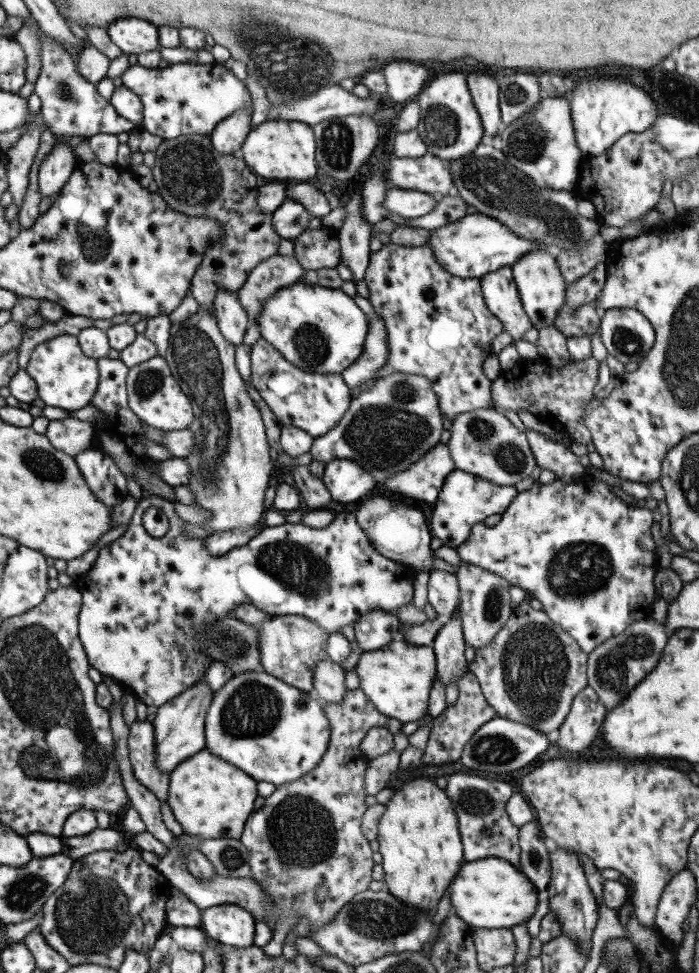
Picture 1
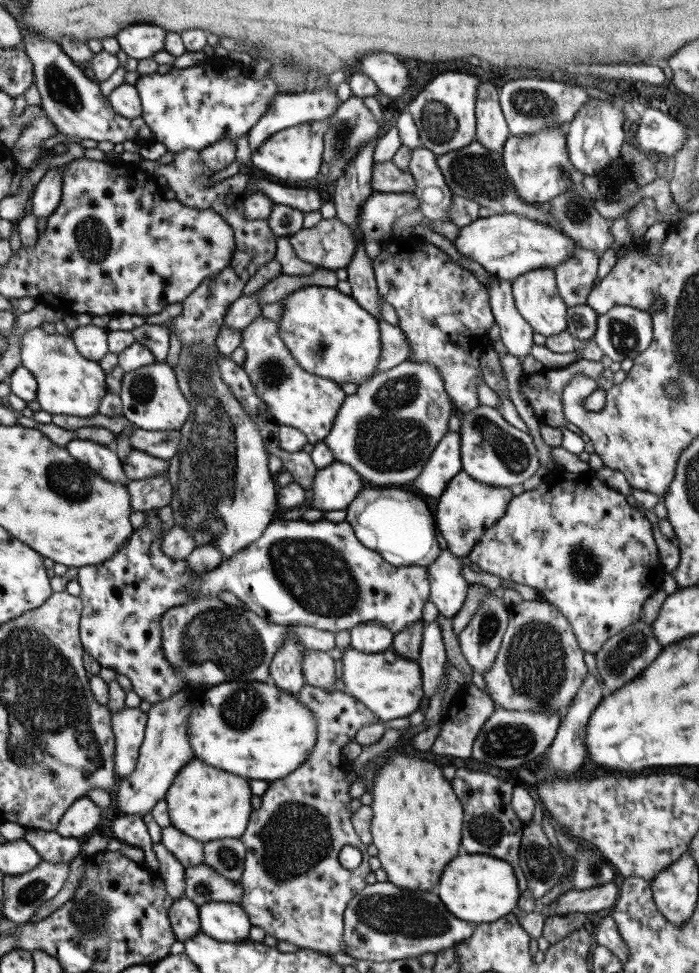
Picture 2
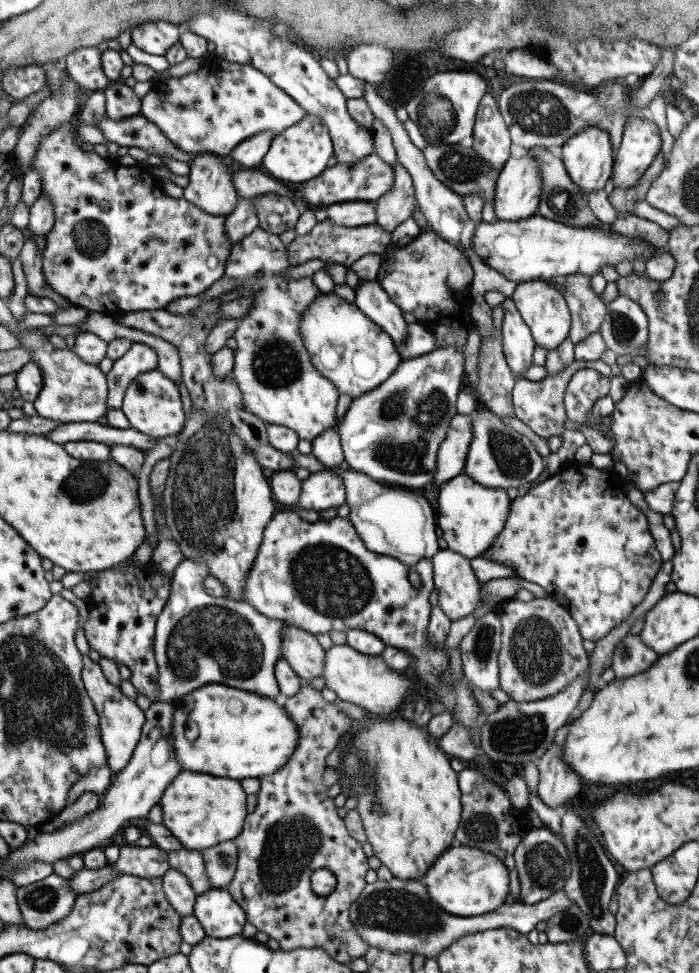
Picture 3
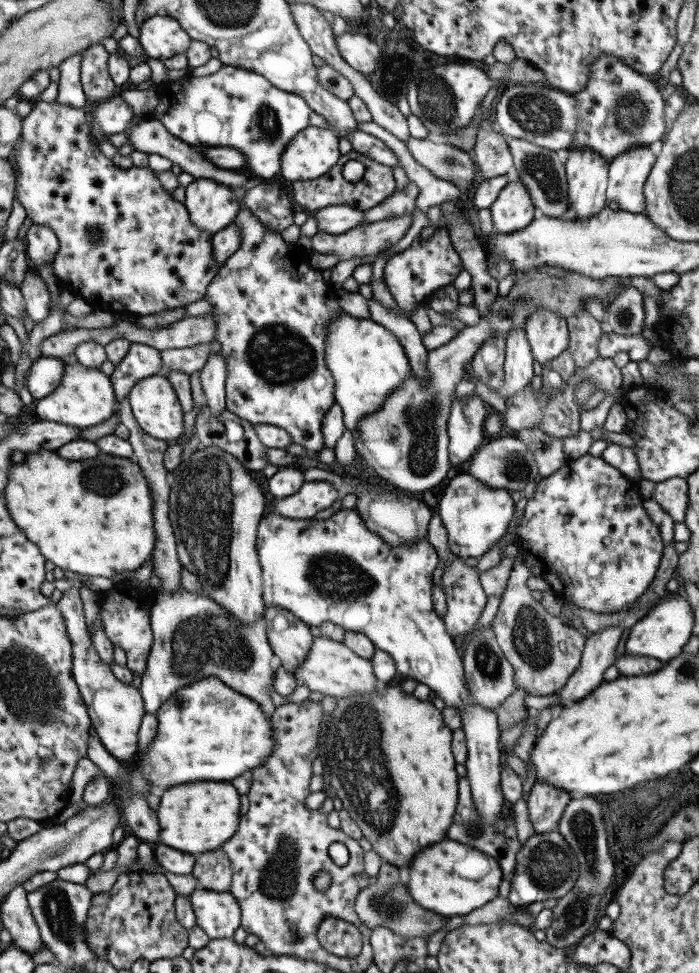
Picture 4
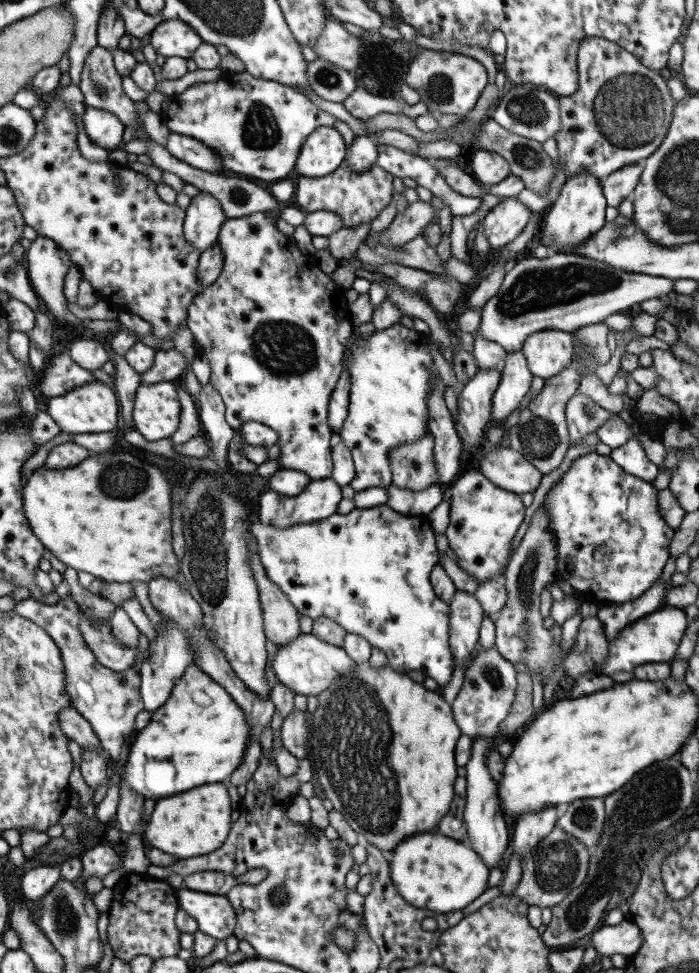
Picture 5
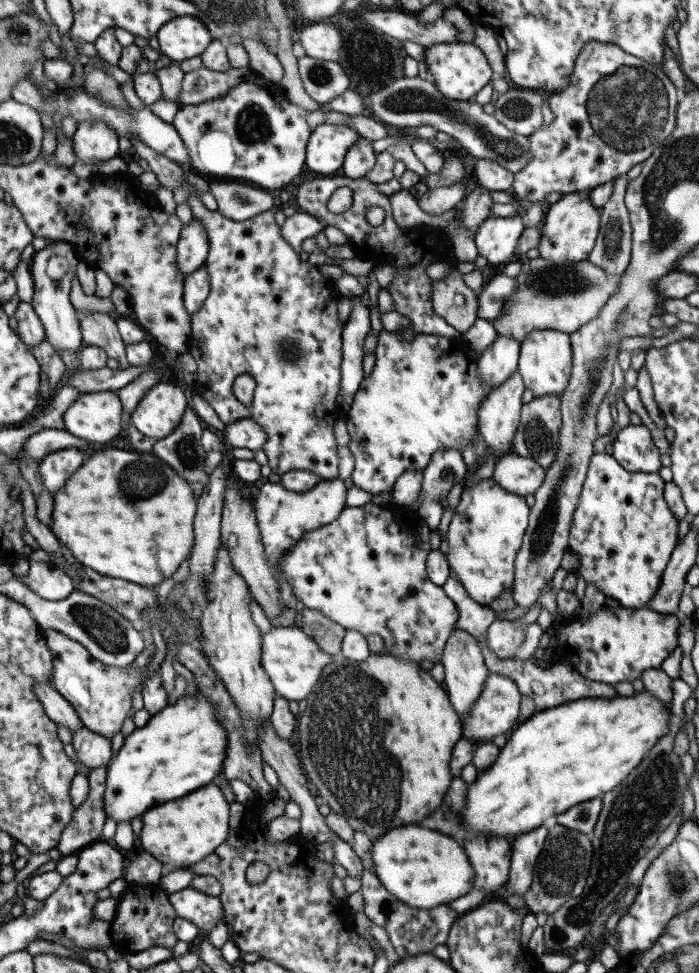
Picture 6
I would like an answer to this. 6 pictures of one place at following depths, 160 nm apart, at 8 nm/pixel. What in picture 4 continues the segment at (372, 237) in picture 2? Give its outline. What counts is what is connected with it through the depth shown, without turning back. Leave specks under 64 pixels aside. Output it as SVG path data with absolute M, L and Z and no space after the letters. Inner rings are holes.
M347 205L327 206L310 213L317 221L317 231L341 234L362 222L363 211Z

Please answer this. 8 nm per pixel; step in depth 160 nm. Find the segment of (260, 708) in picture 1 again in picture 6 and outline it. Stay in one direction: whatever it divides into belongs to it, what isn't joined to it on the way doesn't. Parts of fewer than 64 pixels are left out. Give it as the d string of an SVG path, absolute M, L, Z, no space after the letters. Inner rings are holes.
M196 690L192 695L184 694L174 704L165 705L158 713L151 715L145 726L135 727L125 737L113 759L106 768L104 793L102 796L103 810L116 822L127 822L135 816L155 808L167 800L179 798L197 790L203 784L209 784L221 770L225 760L226 732L216 719L214 706L208 696Z

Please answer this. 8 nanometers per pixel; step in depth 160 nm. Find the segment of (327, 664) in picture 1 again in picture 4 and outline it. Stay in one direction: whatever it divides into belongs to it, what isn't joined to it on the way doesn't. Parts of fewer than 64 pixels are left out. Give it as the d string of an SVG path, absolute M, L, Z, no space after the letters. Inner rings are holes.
M270 606L264 609L265 636L272 653L280 660L280 665L287 671L293 672L307 657L314 637L309 633L309 627L293 616L288 610Z

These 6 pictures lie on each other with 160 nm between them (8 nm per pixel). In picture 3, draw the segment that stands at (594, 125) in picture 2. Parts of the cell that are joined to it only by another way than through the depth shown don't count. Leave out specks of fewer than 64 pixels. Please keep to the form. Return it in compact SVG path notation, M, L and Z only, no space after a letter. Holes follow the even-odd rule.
M586 126L574 135L571 135L560 147L563 166L569 178L583 191L586 200L588 193L592 190L603 189L605 181L611 177L612 164L614 163L614 156L611 154L611 142L606 131L596 126Z

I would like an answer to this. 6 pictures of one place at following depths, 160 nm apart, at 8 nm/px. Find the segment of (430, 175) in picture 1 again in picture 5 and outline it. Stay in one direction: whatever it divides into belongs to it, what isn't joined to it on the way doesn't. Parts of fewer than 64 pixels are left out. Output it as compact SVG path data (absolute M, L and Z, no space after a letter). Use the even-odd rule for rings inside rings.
M347 159L332 172L322 177L298 177L292 200L297 208L305 213L319 210L333 212L341 217L343 227L357 226L369 223L389 204L392 198L393 176L379 168L376 163L365 170L356 173L350 169Z

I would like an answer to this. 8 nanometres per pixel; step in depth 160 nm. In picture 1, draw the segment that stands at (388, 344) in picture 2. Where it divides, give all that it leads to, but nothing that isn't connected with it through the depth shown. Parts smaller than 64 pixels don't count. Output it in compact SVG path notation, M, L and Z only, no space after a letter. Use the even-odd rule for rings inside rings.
M356 294L352 299L363 314L369 316L370 324L367 327L360 355L340 372L341 378L350 390L351 397L353 389L363 384L368 378L374 377L375 372L385 364L388 355L383 321L366 298Z

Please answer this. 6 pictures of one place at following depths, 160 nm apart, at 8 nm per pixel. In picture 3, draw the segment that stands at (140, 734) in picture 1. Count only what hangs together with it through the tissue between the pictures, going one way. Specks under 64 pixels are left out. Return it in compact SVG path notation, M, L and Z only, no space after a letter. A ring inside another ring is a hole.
M85 655L82 656L80 678L93 708L96 710L101 742L106 754L106 765L114 776L124 769L139 740L140 730L144 723L144 711L135 705L135 701L129 700L118 687L109 684L98 663L91 661Z

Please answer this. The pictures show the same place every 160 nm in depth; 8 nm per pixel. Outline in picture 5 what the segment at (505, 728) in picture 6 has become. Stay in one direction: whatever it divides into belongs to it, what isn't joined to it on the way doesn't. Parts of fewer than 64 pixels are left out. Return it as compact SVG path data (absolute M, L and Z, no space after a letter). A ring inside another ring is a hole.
M494 645L486 649L477 648L477 655L464 670L463 684L450 705L461 734L471 739L477 735L491 738L498 735L498 724L507 716L514 699L516 676L513 665L497 652Z

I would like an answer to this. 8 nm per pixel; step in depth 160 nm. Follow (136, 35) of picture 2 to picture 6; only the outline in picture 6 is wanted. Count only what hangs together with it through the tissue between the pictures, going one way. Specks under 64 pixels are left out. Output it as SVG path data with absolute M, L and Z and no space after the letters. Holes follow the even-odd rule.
M191 16L177 17L162 24L155 38L161 53L177 62L200 56L213 40L205 25Z

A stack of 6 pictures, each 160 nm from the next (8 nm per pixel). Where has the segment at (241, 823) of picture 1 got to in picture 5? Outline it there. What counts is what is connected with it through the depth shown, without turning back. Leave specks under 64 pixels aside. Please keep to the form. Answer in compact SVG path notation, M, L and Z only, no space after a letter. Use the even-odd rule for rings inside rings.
M223 784L199 785L171 798L161 798L155 802L155 810L141 835L153 848L159 848L178 860L209 854L223 844L230 831L229 812L232 810L229 802Z

